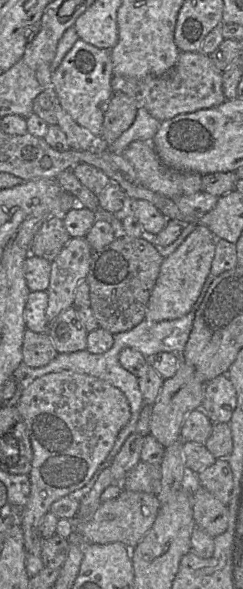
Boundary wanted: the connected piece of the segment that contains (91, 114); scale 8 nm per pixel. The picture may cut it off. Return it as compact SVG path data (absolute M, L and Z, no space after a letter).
M79 38L52 73L54 91L63 109L82 127L89 130L99 142L104 112L113 95L111 78L113 64L111 49L98 48Z

